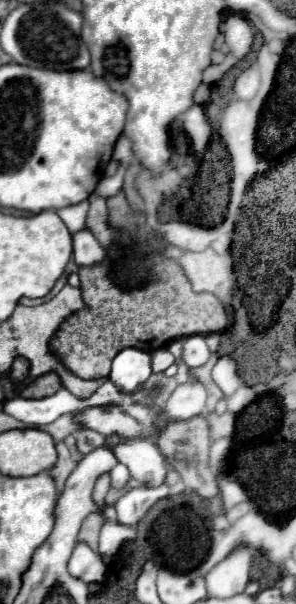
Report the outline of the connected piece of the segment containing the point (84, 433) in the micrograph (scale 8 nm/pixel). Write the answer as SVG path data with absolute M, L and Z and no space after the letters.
M80 429L76 433L76 447L78 447L78 451L82 455L98 449L100 445L106 445L106 437L104 435L100 435L100 433L92 431L92 429Z

